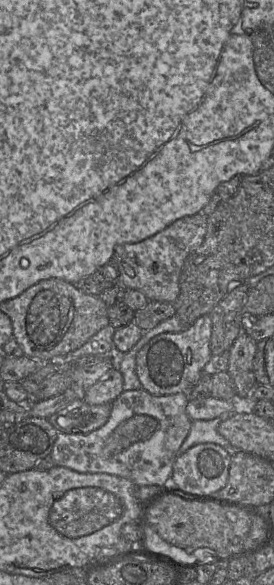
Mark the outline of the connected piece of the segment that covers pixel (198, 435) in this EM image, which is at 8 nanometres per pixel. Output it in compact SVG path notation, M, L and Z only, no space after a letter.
M217 417L211 420L194 420L191 422L190 431L180 446L179 453L184 453L186 450L191 448L194 445L202 444L202 443L214 443L221 447L223 447L230 455L240 451L234 449L232 445L218 432L218 425L221 422L222 418Z

